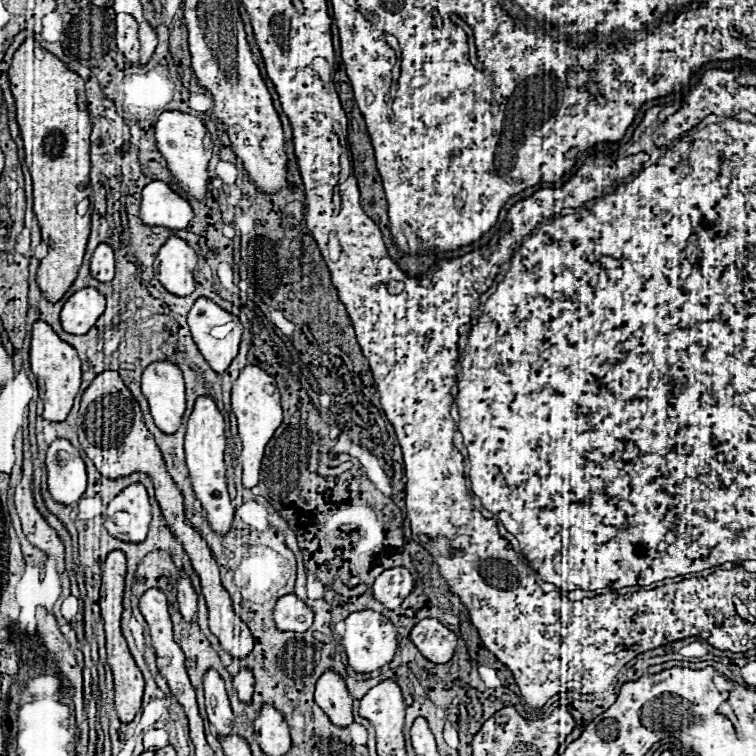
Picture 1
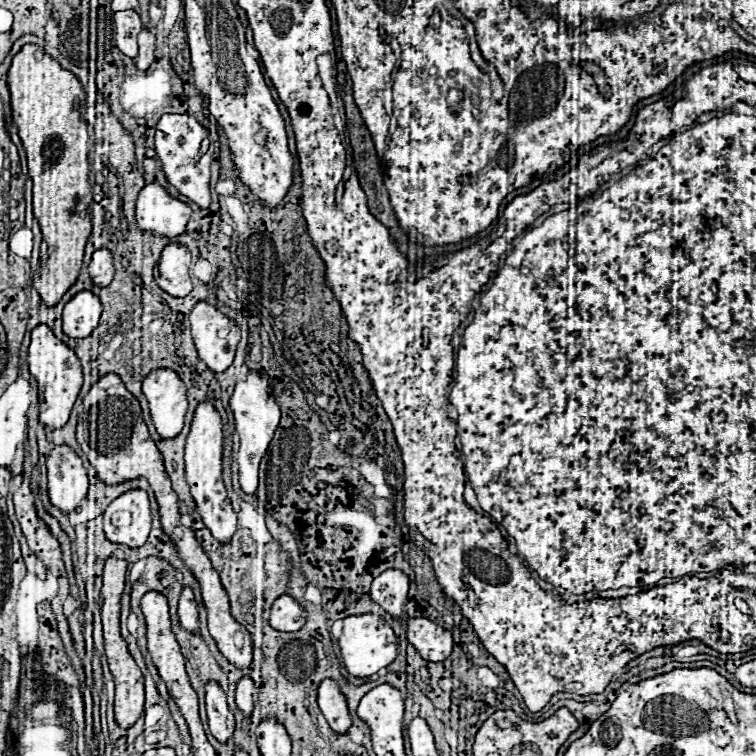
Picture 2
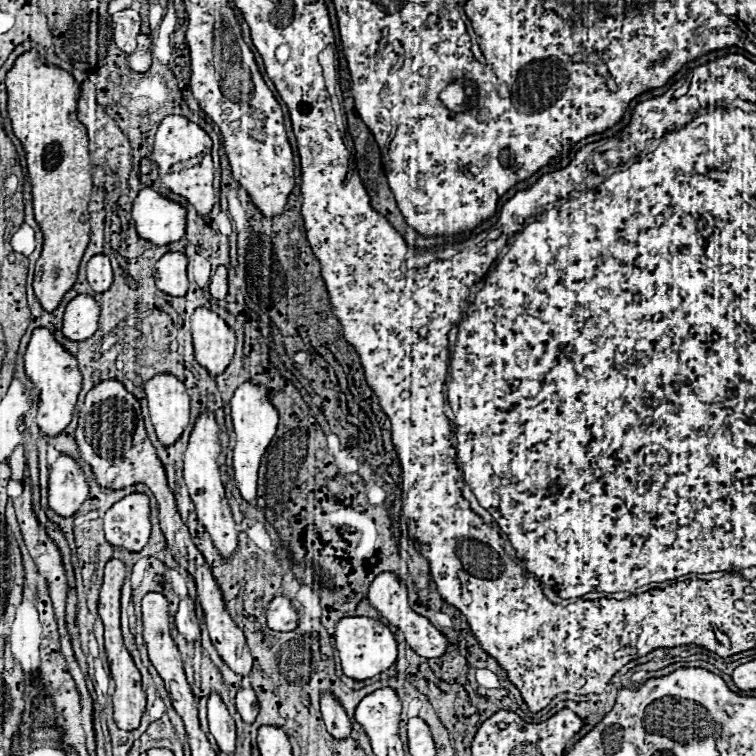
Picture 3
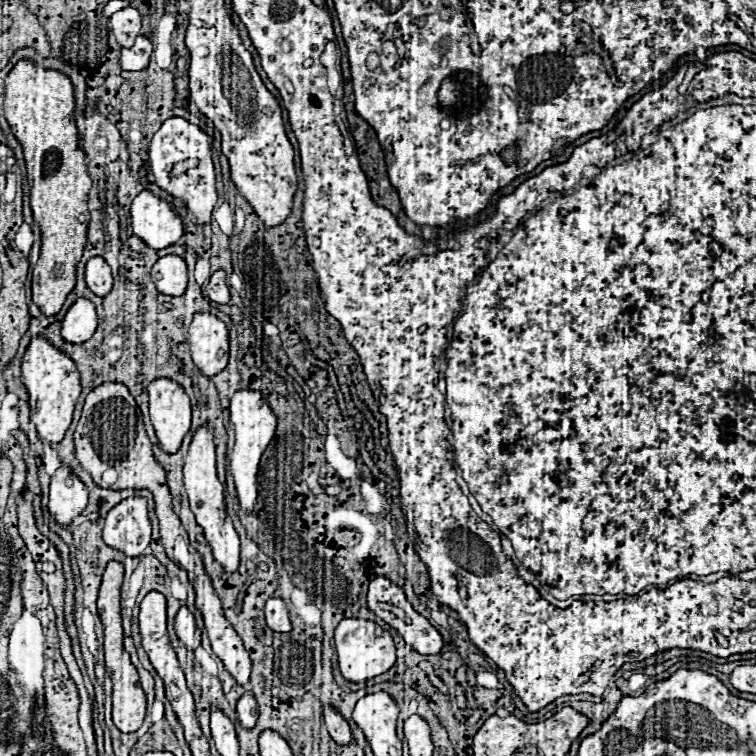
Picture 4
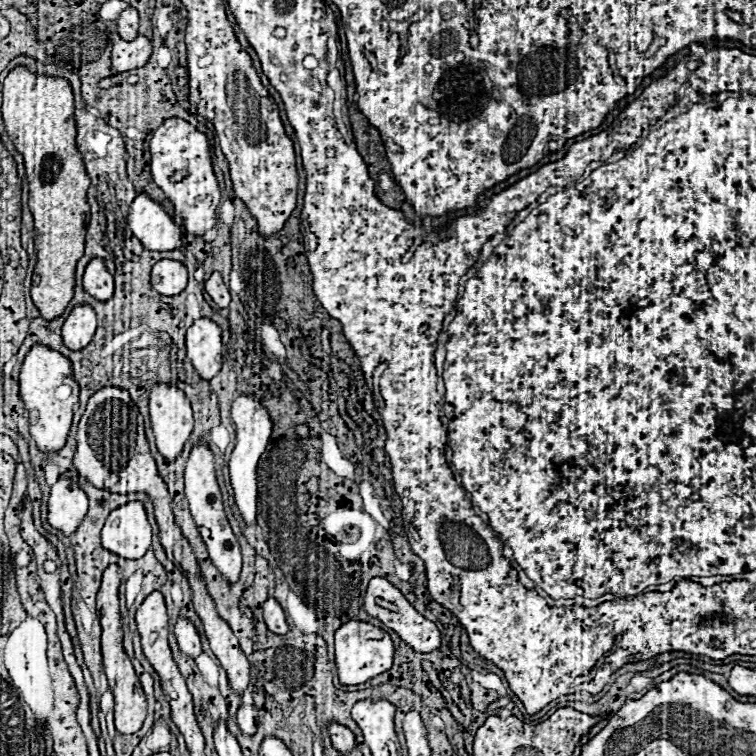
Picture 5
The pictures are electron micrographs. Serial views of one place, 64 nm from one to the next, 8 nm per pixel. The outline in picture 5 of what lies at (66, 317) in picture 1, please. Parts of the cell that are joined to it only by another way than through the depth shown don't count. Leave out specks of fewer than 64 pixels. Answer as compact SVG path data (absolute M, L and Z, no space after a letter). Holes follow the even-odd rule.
M90 304L74 306L70 316L66 318L62 326L62 338L64 344L72 350L80 350L86 344L90 344L92 336L96 332L96 312Z

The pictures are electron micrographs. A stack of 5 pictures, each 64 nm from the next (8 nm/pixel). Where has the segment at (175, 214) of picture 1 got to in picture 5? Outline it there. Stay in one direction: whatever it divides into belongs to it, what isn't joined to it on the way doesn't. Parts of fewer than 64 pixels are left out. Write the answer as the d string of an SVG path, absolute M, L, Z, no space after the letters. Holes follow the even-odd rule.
M144 192L138 194L130 206L128 226L148 250L174 250L182 238L180 226L172 220L166 208Z

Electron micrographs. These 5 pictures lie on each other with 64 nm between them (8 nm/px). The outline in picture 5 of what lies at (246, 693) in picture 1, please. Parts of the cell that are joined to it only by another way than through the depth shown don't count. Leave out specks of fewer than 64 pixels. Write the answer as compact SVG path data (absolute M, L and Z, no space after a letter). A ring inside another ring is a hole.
M240 706L238 708L238 726L242 730L242 734L252 736L252 732L256 732L256 718L258 718L258 708L252 706Z

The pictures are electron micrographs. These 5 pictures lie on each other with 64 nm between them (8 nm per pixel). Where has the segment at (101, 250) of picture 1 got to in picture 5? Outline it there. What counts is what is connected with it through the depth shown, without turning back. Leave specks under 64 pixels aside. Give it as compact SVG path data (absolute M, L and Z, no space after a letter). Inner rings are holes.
M92 258L88 262L86 272L84 272L84 290L100 302L104 302L112 296L112 292L114 292L112 274L106 270L106 266L100 258Z

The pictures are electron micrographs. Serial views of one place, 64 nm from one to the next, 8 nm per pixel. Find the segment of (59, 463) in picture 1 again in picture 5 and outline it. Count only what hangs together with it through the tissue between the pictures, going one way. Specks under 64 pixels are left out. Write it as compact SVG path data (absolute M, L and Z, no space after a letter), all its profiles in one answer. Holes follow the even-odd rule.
M60 476L58 482L52 486L48 498L48 522L70 536L80 522L84 520L88 510L86 492L78 486L78 482Z

